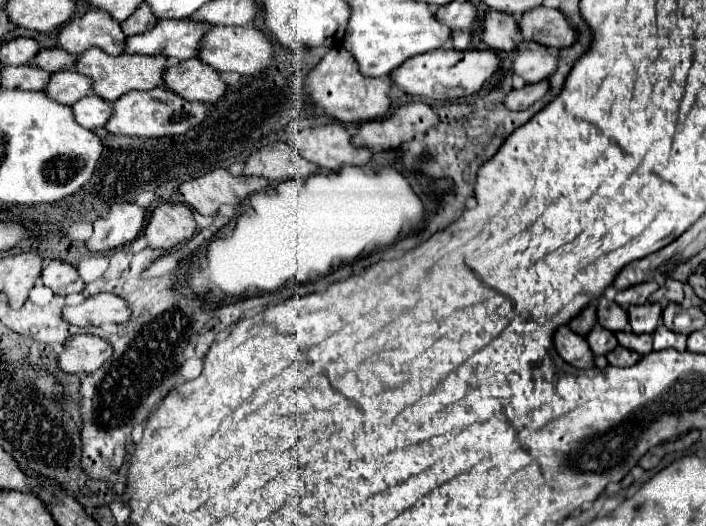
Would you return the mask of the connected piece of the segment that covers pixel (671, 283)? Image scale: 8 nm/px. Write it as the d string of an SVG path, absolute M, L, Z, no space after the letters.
M667 279L665 281L665 293L663 293L665 301L673 301L673 303L683 303L683 283L677 279Z

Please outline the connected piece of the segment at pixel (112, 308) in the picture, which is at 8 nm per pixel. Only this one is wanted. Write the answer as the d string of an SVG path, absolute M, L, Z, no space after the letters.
M99 293L89 297L85 303L65 307L65 319L77 327L103 325L103 323L125 323L131 319L129 303L115 293Z

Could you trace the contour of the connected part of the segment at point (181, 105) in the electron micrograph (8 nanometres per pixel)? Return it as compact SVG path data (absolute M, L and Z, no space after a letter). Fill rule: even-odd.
M155 87L149 91L129 91L115 101L115 113L105 125L107 131L117 135L133 135L133 137L163 137L163 135L183 135L197 125L201 125L211 113L209 103L187 101L175 95L167 87Z

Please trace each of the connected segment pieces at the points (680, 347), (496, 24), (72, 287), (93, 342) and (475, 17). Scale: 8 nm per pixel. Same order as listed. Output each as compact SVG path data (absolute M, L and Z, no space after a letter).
M659 325L653 333L653 349L659 351L659 349L677 349L677 351L685 351L685 341L687 341L687 335L681 335L681 333L675 333L671 329L667 329L665 325Z
M489 11L483 21L483 41L497 51L513 51L521 41L519 21L501 11Z
M49 261L41 273L41 279L57 295L81 293L85 289L85 281L79 277L77 269L65 261Z
M75 335L67 349L57 355L59 367L67 373L89 375L113 357L113 345L97 335Z
M451 1L437 9L437 19L453 31L453 49L467 49L473 39L473 27L479 23L479 11L471 1Z

